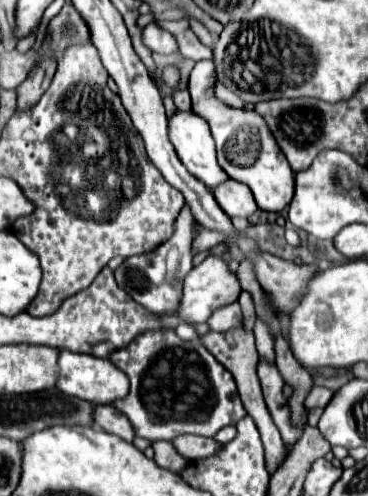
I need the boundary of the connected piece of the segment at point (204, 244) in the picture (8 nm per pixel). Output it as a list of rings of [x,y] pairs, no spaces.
[[[201,229],[201,233],[197,233],[193,239],[193,249],[195,249],[195,253],[201,253],[201,251],[207,251],[207,249],[223,243],[223,241],[225,241],[225,235],[217,235],[215,231]]]

